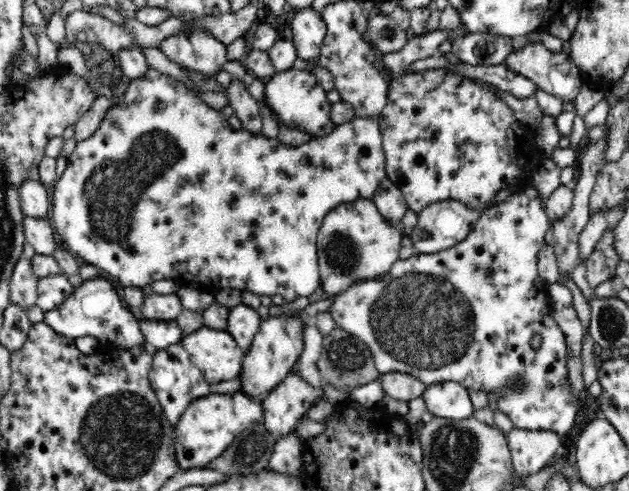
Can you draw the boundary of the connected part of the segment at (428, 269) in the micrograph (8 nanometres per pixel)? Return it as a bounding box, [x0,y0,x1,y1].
[327,187,581,436]

